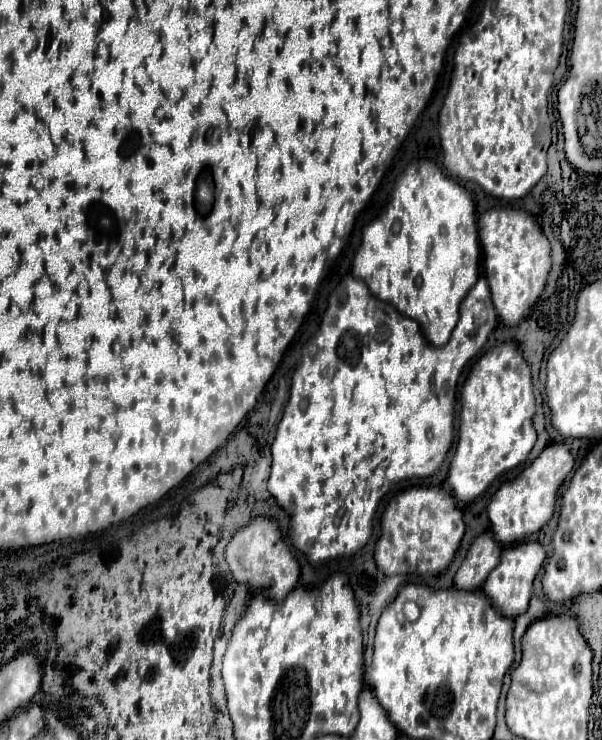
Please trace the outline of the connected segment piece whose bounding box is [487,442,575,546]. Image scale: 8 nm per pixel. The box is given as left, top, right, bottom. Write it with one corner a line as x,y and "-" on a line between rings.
553,442
543,448
543,452
511,482
505,482
491,498
489,502
489,520
493,534
497,536
497,542
513,544
521,542
525,536
537,532
555,510
555,494
563,480
573,470
573,456
565,442

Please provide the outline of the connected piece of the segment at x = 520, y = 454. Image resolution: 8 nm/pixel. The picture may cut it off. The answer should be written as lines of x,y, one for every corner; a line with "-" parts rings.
501,342
487,350
469,372
461,392
459,438
449,462
447,482
461,502
471,502
503,472
521,464
531,452
537,434
533,428
535,396
531,370
521,350
513,342

